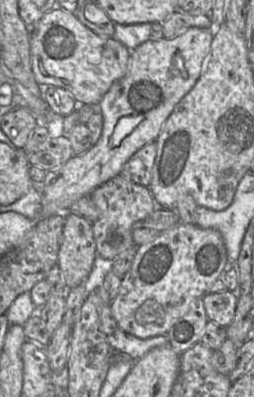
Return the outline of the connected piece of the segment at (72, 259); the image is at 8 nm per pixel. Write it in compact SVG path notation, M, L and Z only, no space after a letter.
M75 214L66 216L57 265L68 288L74 288L86 280L96 257L92 222Z

